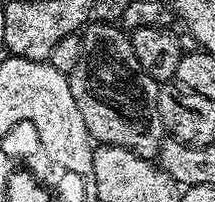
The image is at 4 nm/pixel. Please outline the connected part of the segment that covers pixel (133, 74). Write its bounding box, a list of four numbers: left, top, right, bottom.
[67,22,167,158]

